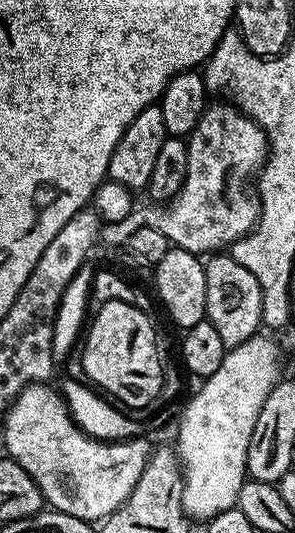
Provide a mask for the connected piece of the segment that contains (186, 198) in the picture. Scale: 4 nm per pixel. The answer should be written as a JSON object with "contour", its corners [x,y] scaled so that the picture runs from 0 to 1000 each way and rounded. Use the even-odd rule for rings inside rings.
{"contour":[[[780,189],[729,191],[692,205],[681,227],[668,227],[647,251],[631,255],[641,310],[614,355],[569,381],[512,377],[502,379],[502,388],[461,386],[458,394],[437,400],[437,407],[424,407],[424,415],[349,418],[336,428],[336,456],[346,462],[417,467],[427,465],[437,445],[451,445],[451,437],[464,437],[464,430],[532,430],[532,437],[549,437],[583,463],[610,463],[658,478],[702,482],[719,475],[742,475],[780,465],[786,456],[831,447],[847,433],[861,433],[864,422],[878,415],[871,330],[892,319],[912,289],[905,253],[793,193]]]}

